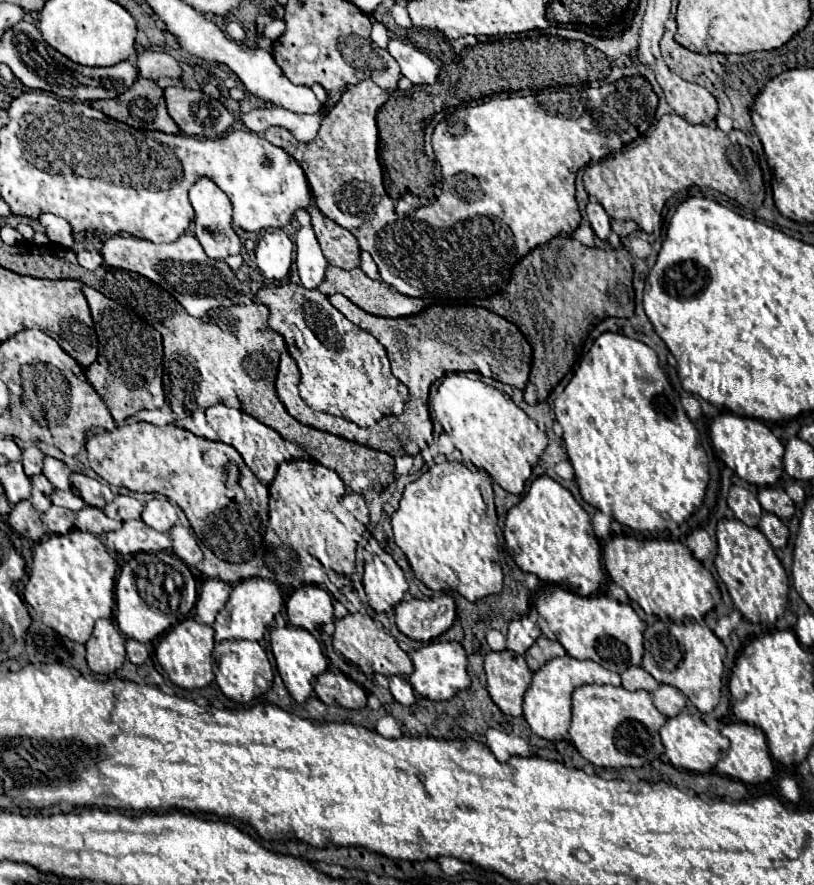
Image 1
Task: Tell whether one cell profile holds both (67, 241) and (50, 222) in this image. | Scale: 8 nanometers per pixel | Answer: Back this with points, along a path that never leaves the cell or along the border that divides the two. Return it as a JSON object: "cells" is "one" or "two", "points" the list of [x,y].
{"cells":"one","points":[[62,229]]}

